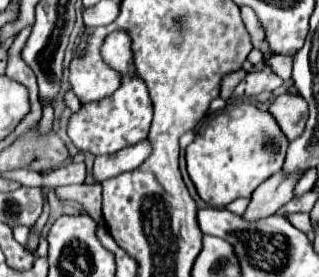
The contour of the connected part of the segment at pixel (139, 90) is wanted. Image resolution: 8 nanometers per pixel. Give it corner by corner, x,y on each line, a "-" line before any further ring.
114,31
104,39
104,45
100,47
102,59
120,75
122,85
106,99
84,103
80,111
72,113
68,119
68,137
84,153
110,155
110,153
124,149
126,145
136,145
138,141
148,137
154,109
152,109
152,101
148,95
148,87
144,79
138,77
138,71
134,67
130,43
132,39
126,31

